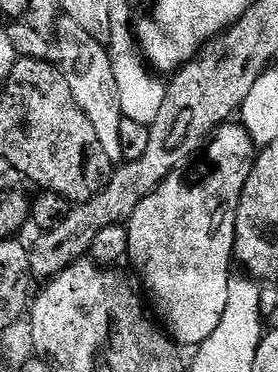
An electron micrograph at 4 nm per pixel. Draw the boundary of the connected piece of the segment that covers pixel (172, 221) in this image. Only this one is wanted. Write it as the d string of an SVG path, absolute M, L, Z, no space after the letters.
M240 123L222 124L203 151L184 170L172 172L170 176L139 206L129 217L129 255L133 260L141 280L153 291L161 311L160 319L169 323L167 332L178 345L193 344L200 346L223 319L223 310L227 310L227 290L231 279L229 267L235 264L235 222L243 186L253 169L255 145L247 130Z

